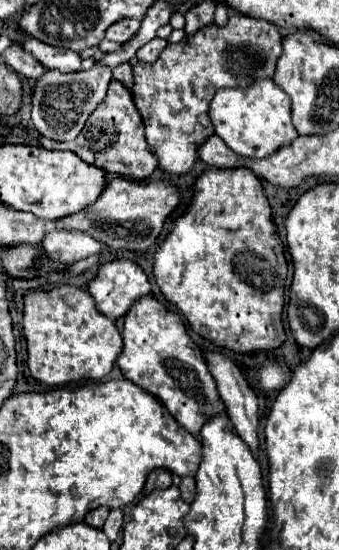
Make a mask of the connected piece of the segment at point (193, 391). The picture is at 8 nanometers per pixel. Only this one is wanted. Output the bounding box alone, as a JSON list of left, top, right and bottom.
[118,297,226,441]

